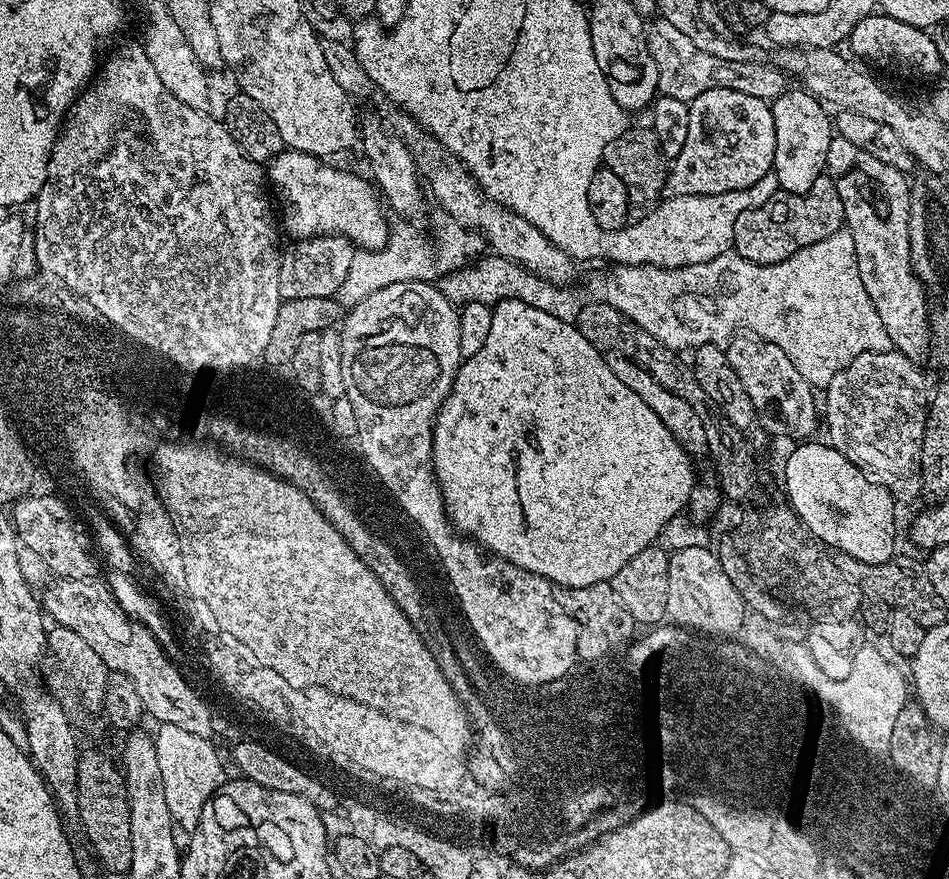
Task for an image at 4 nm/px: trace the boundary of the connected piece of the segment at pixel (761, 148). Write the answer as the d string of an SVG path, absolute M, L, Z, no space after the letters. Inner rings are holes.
M715 87L689 101L689 133L665 173L662 198L746 189L772 171L775 147L771 105L740 90Z

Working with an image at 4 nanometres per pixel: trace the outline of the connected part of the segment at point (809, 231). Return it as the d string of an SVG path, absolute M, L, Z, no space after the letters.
M825 174L814 178L814 186L806 194L780 192L756 209L743 211L734 224L732 248L755 264L777 264L799 248L814 246L814 242L822 242L844 227L842 198L838 198L831 176Z

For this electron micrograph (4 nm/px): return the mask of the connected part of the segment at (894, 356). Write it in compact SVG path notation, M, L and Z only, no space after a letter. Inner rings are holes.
M867 352L858 354L850 366L838 370L830 378L822 396L822 420L828 423L827 443L838 450L869 477L883 484L897 501L912 500L921 495L919 458L921 457L922 434L930 399L930 386L920 373L921 365L901 352Z

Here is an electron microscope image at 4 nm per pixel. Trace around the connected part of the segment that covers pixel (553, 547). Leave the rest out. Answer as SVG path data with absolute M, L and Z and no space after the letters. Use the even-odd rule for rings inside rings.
M501 300L499 304L492 308L490 336L486 338L486 346L482 346L482 350L478 350L478 354L467 357L466 372L467 368L468 408L445 406L436 412L436 418L432 425L434 471L436 473L436 481L440 487L440 493L444 499L444 509L452 527L457 532L467 536L469 540L475 540L485 552L493 556L501 556L506 562L510 562L530 574L538 574L542 578L549 580L553 586L562 588L594 586L595 584L611 581L612 576L618 574L618 570L622 570L622 566L626 566L626 562L630 562L630 558L634 558L634 554L638 554L638 550L646 550L653 547L656 543L656 536L662 530L662 526L666 526L666 522L670 522L670 518L681 515L687 509L690 494L698 483L696 472L692 469L692 464L694 464L693 457L689 456L688 451L676 441L674 434L670 430L666 430L666 426L662 426L662 421L658 419L658 414L654 414L654 410L650 410L650 406L646 406L646 402L642 402L642 398L638 398L638 394L634 394L634 390L630 390L625 386L614 374L614 370L610 370L605 353L598 351L594 346L590 346L590 342L586 342L586 338L582 338L582 334L576 329L575 323L562 318L554 318L554 314L546 314L546 310L538 310L538 306L526 306L526 302L521 300Z

